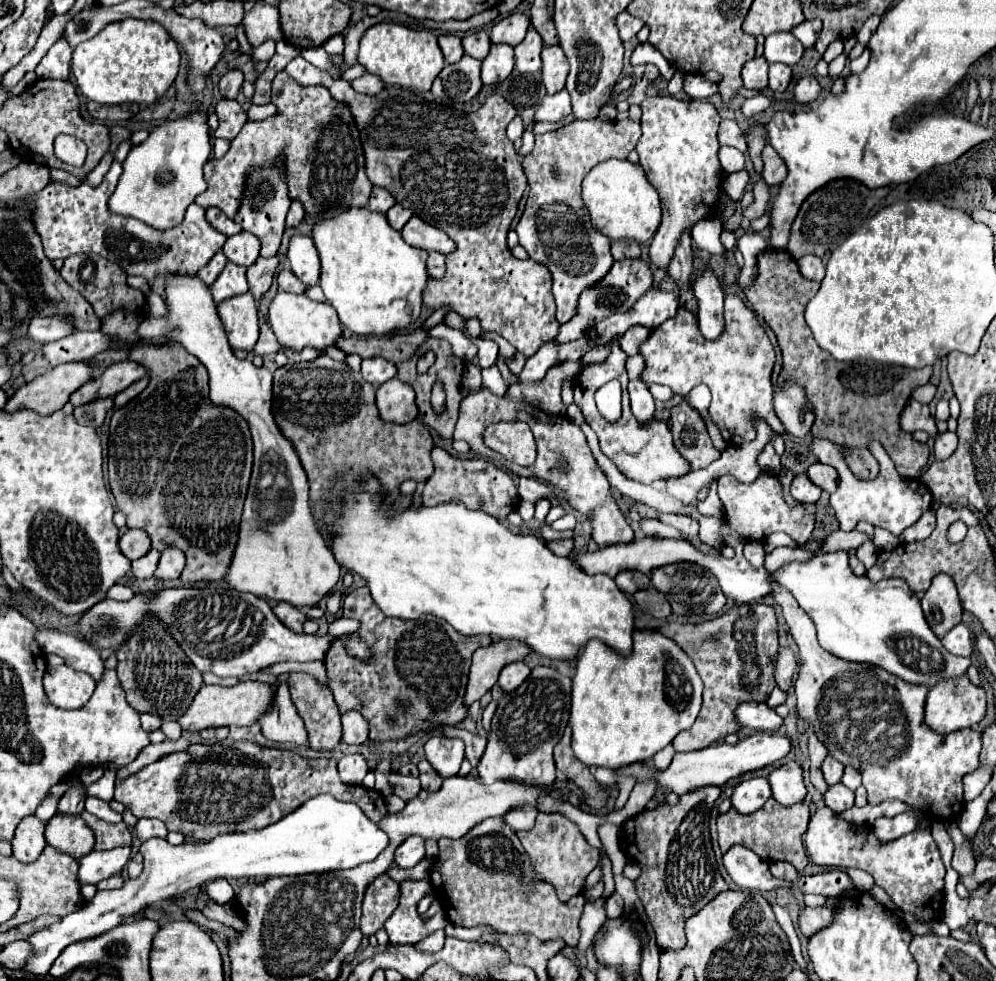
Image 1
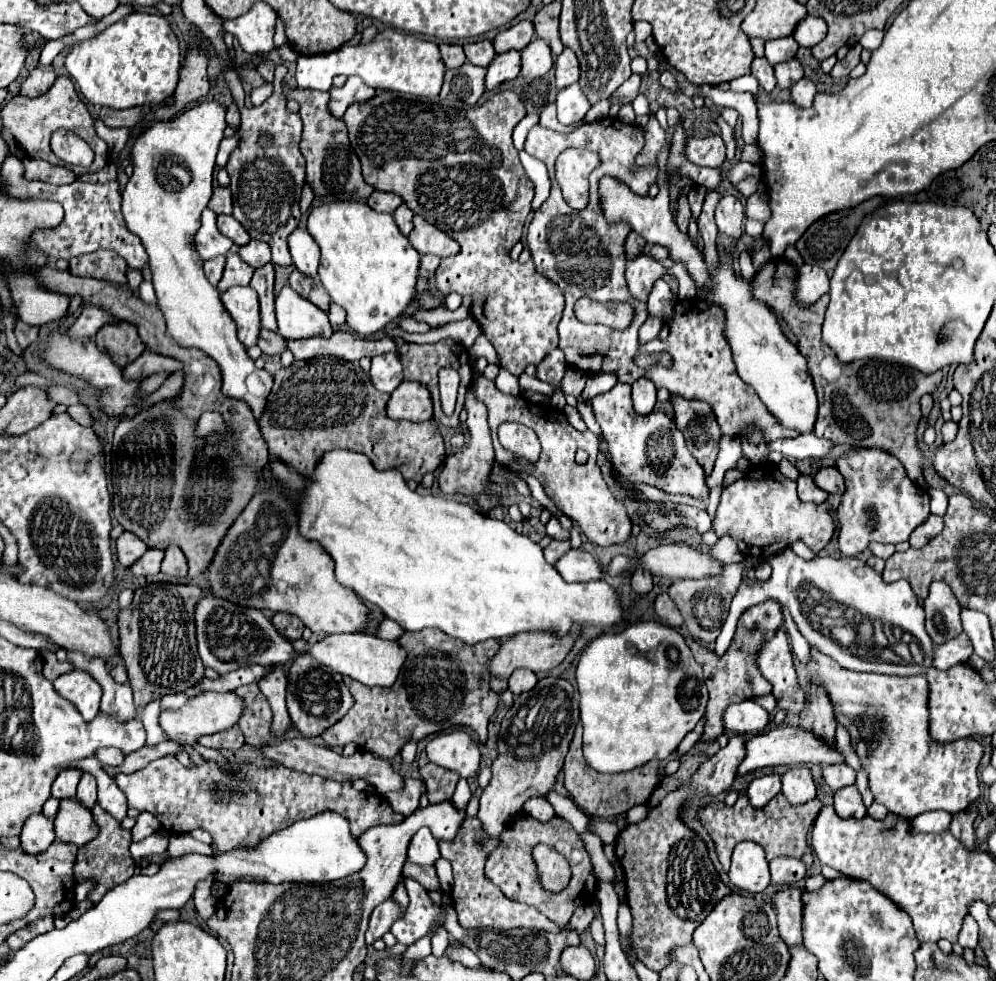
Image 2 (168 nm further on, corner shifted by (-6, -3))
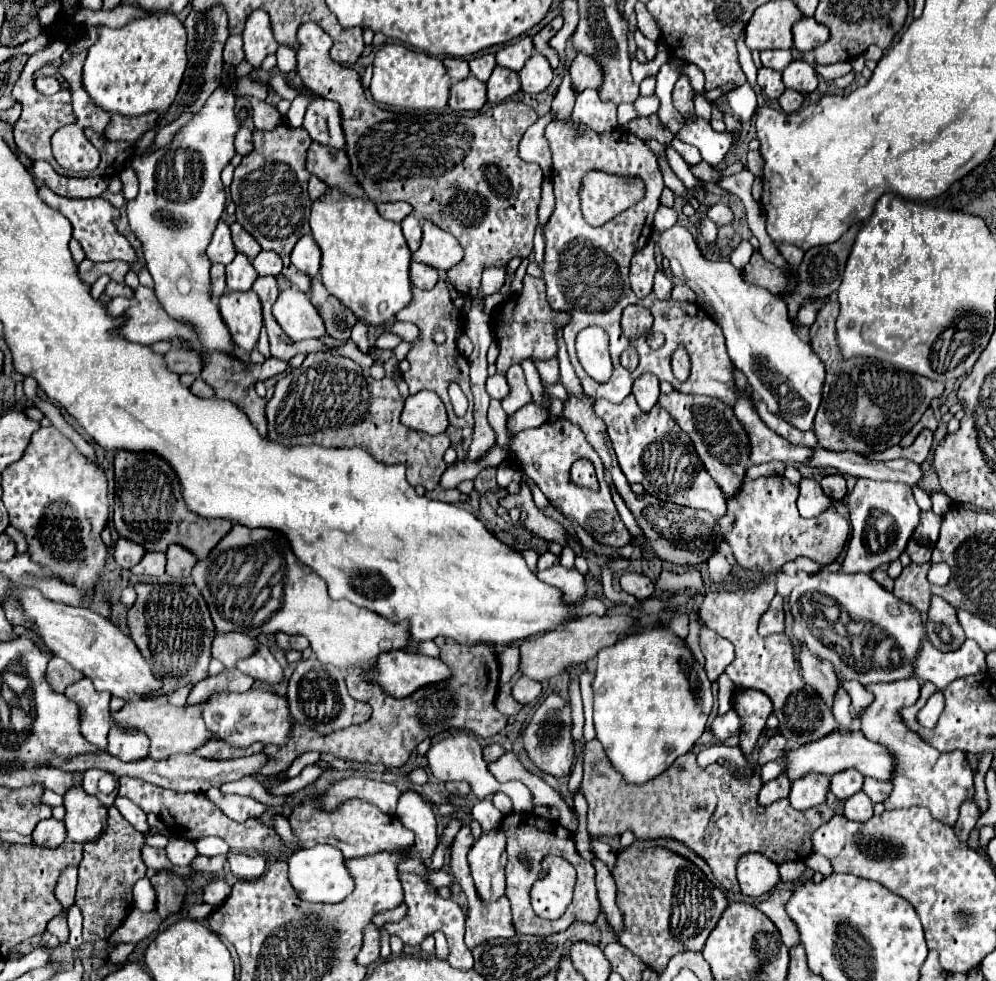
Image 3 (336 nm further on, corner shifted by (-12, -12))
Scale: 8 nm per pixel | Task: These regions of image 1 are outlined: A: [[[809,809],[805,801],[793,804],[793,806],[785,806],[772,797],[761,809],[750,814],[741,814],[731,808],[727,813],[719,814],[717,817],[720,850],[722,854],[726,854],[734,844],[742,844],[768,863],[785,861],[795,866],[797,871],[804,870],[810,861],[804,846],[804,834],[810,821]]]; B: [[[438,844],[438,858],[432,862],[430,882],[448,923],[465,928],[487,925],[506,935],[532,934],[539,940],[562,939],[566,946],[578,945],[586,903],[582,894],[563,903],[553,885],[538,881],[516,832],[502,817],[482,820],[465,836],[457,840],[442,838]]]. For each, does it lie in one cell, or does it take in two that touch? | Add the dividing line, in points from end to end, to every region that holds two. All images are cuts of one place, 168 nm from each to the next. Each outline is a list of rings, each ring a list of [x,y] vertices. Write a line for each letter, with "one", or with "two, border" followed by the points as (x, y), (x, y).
A: one
B: one

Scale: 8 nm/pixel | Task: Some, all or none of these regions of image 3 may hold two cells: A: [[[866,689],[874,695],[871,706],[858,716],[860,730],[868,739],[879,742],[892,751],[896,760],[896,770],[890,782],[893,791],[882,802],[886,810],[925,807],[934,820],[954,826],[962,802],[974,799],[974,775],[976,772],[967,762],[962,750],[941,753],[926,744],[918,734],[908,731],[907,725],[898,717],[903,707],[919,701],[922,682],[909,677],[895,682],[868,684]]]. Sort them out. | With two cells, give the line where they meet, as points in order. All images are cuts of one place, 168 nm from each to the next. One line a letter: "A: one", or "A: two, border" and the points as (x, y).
A: one

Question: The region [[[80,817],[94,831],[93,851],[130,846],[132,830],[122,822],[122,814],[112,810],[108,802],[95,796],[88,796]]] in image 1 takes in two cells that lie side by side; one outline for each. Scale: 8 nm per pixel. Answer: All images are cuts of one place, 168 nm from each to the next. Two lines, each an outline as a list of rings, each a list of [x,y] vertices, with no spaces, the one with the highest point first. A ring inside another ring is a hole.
[[[88,796],[85,801],[84,811],[89,811],[89,814],[101,818],[104,822],[109,822],[112,824],[119,824],[122,821],[122,814],[112,810],[108,802],[100,800],[95,796]]]
[[[82,811],[80,817],[94,831],[93,851],[107,851],[121,846],[130,846],[132,830],[125,822],[121,821],[119,824],[104,822],[101,818],[89,814],[89,811]]]

